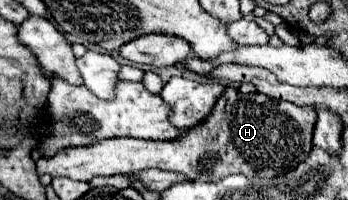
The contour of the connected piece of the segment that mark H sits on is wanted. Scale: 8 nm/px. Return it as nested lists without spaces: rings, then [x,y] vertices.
[[[227,86],[211,114],[175,140],[153,142],[139,138],[111,138],[85,148],[67,148],[53,158],[41,158],[37,162],[37,174],[69,176],[73,180],[89,182],[93,176],[131,174],[145,168],[159,168],[179,172],[187,180],[199,182],[217,182],[229,174],[275,178],[287,174],[309,156],[313,148],[311,136],[315,120],[317,114],[313,108],[271,100],[259,92],[243,94],[237,88]]]

